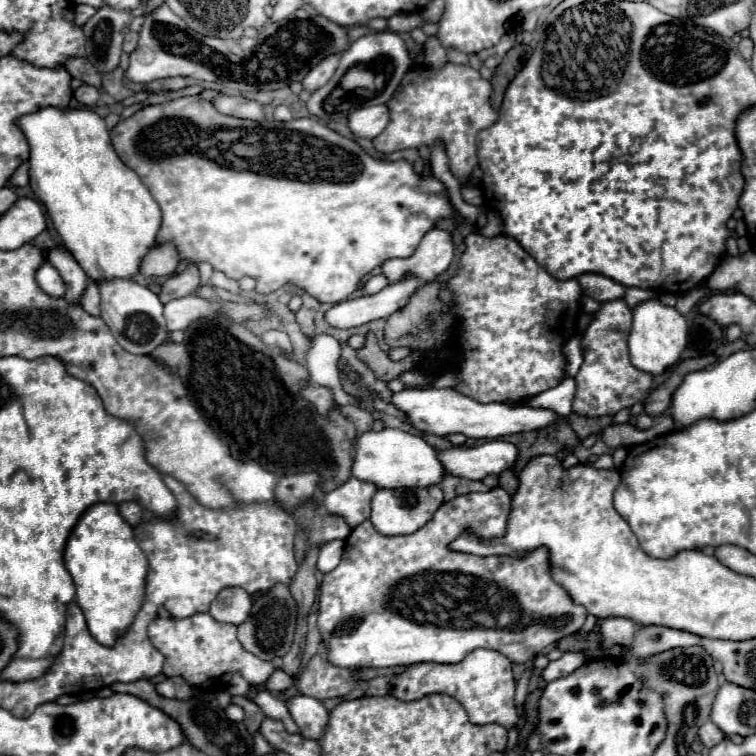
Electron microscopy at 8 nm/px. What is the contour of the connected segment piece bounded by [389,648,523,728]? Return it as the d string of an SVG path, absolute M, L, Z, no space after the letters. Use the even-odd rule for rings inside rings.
M473 650L459 664L413 664L403 674L399 674L389 684L389 694L399 700L419 700L427 694L447 694L453 696L465 708L473 724L497 722L505 728L523 724L523 718L517 716L513 696L515 696L515 678L511 670L511 660L495 650Z

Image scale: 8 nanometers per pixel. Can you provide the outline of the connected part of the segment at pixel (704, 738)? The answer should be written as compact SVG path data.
M709 720L699 728L699 738L705 748L713 748L715 744L719 744L725 738L725 734L719 732L719 728L715 728L715 724Z

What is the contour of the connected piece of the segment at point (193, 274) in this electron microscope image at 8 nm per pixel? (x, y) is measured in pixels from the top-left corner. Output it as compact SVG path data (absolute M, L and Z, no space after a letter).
M189 266L189 268L185 268L181 274L175 274L175 276L167 278L167 280L161 284L159 300L165 304L167 300L189 296L189 294L193 294L197 288L199 288L199 272L197 272L197 266Z

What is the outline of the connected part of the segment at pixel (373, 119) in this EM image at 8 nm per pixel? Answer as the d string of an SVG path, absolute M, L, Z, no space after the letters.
M369 106L369 108L359 108L349 116L349 130L357 138L375 138L383 128L387 126L387 106Z

